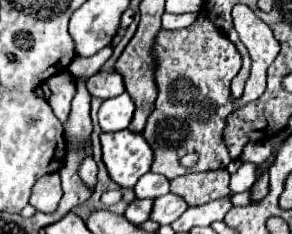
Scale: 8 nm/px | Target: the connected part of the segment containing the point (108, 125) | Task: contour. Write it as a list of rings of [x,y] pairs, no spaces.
[[[124,92],[118,98],[104,100],[100,106],[98,118],[104,132],[118,132],[128,128],[132,114],[134,114],[134,102],[128,96],[128,92]]]

